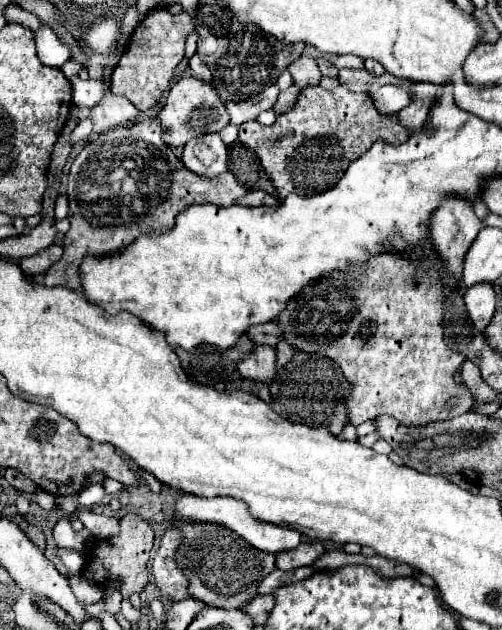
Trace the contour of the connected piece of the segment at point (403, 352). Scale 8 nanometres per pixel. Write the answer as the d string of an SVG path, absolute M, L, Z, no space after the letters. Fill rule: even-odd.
M379 254L379 256L371 256L365 264L361 266L349 266L345 272L339 272L335 270L335 274L327 276L327 278L321 278L319 282L313 282L309 286L305 286L295 298L291 298L285 306L285 310L273 320L275 324L279 324L283 328L283 338L295 348L295 350L301 350L301 352L313 352L313 354L319 354L319 356L327 356L331 358L333 362L337 362L345 374L345 378L349 380L351 384L351 394L349 398L345 400L345 410L347 410L347 416L349 416L349 422L353 426L359 426L363 422L363 418L377 418L377 416L383 416L383 414L389 414L393 418L399 420L399 424L407 426L407 428L417 428L417 426L425 426L427 422L435 422L435 420L447 420L447 418L453 418L453 416L459 416L467 410L471 410L475 398L471 394L467 396L459 396L459 384L453 380L453 374L455 370L463 364L463 354L459 352L453 352L445 342L443 342L443 328L441 328L441 320L443 320L443 296L441 296L441 290L439 290L439 274L435 272L425 272L425 274L419 274L417 268L409 262L405 262L403 258L395 256L395 254ZM451 396L459 396L461 404L455 406L453 410L445 410L445 402L451 398Z

